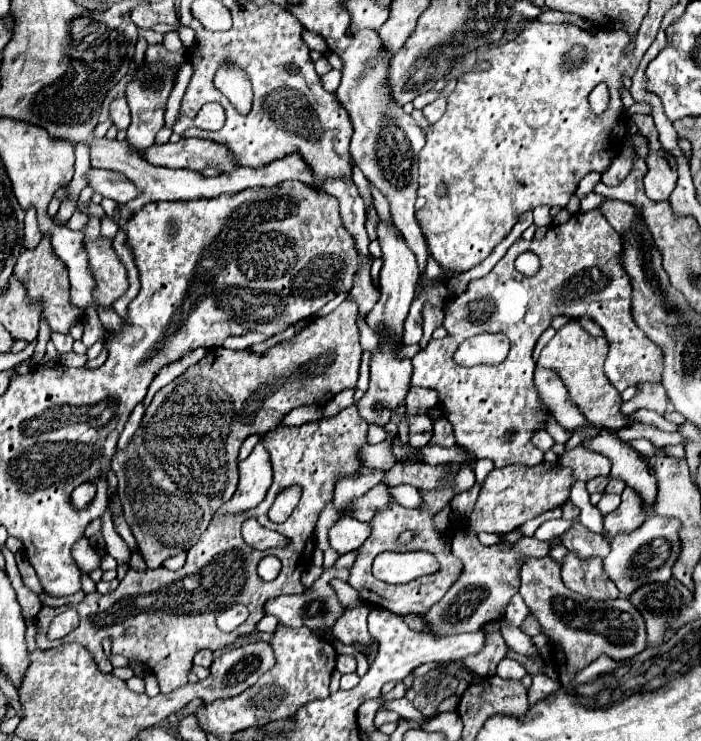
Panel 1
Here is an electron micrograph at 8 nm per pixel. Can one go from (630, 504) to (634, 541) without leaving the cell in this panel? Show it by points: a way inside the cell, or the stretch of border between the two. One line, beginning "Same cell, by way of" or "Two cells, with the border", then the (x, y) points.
Two cells, with the border (609, 541), (612, 540), (612, 537), (617, 537), (620, 533), (629, 533), (633, 530), (637, 530), (639, 526), (642, 526), (646, 522), (646, 519)

